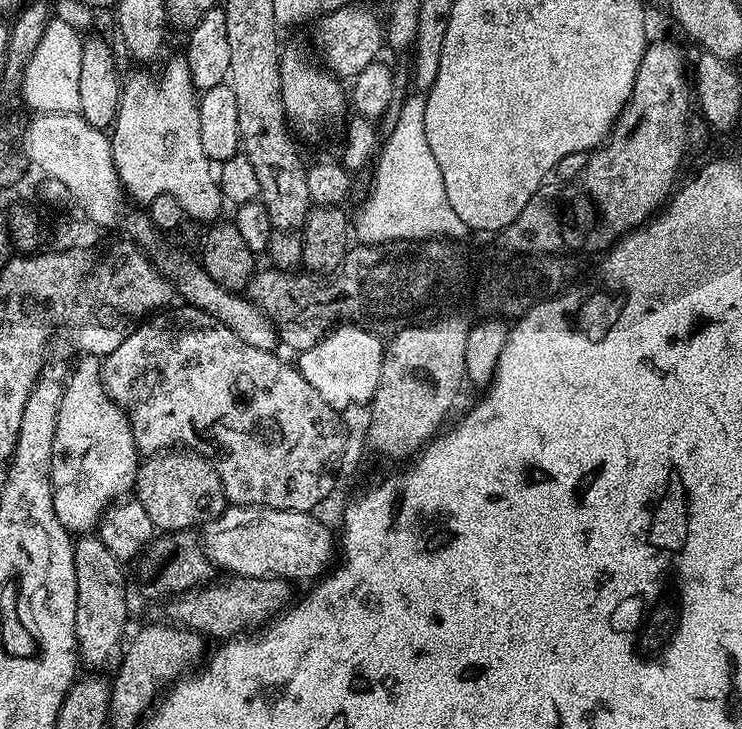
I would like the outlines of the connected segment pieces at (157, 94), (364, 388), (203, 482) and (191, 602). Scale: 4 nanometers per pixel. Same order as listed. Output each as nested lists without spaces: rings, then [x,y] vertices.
[[[183,55],[176,56],[164,64],[164,69],[155,76],[152,72],[136,72],[123,81],[120,89],[120,105],[116,120],[110,129],[114,169],[129,201],[137,200],[147,206],[158,194],[170,194],[182,202],[182,210],[189,217],[216,222],[221,219],[220,207],[226,201],[220,193],[214,162],[202,150],[202,130],[198,130],[198,90],[192,81],[190,66]]]
[[[344,322],[333,327],[327,336],[310,346],[310,350],[299,353],[298,367],[302,378],[322,394],[322,399],[344,414],[347,408],[371,405],[382,374],[384,345],[385,341],[377,333],[366,331],[359,323]]]
[[[187,450],[147,457],[136,472],[134,496],[142,502],[142,510],[150,514],[153,529],[160,532],[183,532],[203,526],[224,513],[226,507],[216,465],[207,456]]]
[[[233,575],[224,579],[228,580],[222,581],[221,584],[209,582],[195,590],[173,595],[164,608],[163,619],[169,624],[191,628],[208,638],[236,638],[249,630],[263,629],[294,600],[293,585],[287,580]]]

